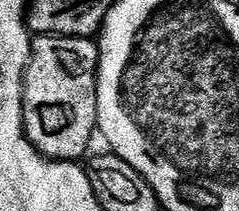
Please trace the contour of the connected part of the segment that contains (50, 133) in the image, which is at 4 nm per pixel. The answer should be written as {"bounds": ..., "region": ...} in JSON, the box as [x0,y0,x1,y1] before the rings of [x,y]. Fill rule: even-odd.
{"bounds":[23,35,99,160],"region":[[[35,35],[31,40],[31,59],[23,77],[23,129],[29,142],[49,159],[82,160],[91,138],[96,138],[97,89],[95,81],[99,70],[99,45],[94,38],[65,39],[58,35]]]}

